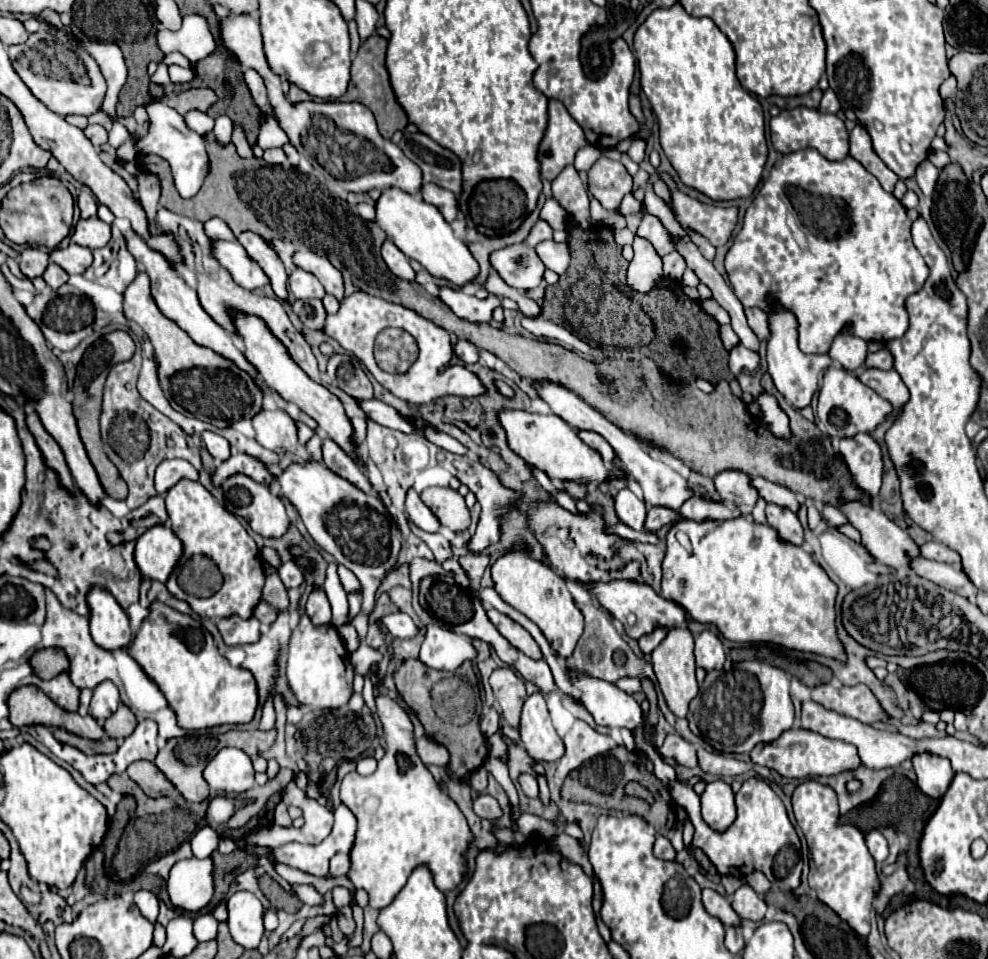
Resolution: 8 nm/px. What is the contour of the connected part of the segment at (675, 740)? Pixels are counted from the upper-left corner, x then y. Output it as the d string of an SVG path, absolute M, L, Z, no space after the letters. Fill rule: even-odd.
M677 733L667 735L665 743L659 747L659 753L667 759L675 759L683 767L697 767L695 747L689 741L685 741L683 737L679 737Z

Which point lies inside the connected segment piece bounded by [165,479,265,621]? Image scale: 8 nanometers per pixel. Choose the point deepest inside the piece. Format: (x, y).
(205, 528)

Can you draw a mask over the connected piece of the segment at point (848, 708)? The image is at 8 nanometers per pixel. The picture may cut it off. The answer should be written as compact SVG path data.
M829 683L827 685L817 685L817 687L813 687L813 701L823 705L825 709L833 709L835 713L841 713L845 717L853 717L861 723L879 723L879 721L887 719L887 717L883 717L883 709L879 709L879 701L875 701L875 695L865 685L839 687L839 689L835 689Z

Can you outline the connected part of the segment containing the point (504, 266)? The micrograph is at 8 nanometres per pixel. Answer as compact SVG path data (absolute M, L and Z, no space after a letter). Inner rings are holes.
M511 245L491 253L491 265L499 273L501 261L501 277L507 285L517 289L535 289L543 281L545 265L537 257L535 249L529 245Z

